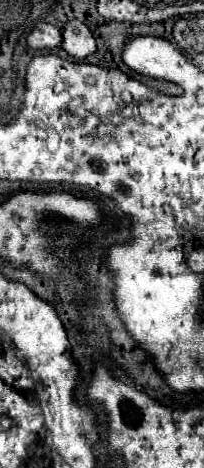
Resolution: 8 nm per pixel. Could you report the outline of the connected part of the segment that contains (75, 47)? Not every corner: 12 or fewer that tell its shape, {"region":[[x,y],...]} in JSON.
{"region":[[79,19],[61,29],[61,47],[71,57],[97,49],[91,31]]}

